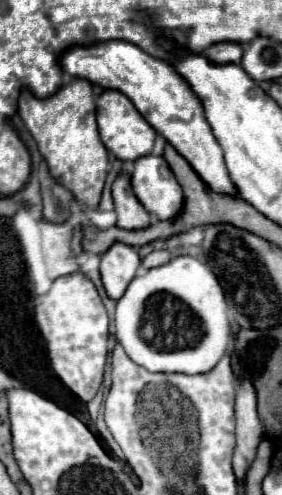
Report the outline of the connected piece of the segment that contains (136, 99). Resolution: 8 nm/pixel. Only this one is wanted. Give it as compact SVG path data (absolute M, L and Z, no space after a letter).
M104 41L90 47L68 49L62 55L62 69L68 75L84 77L104 89L122 91L126 97L130 97L138 113L142 113L142 117L154 127L154 131L162 135L190 163L190 167L198 173L198 177L202 177L210 191L234 197L238 195L236 185L228 175L222 147L218 145L204 117L200 99L190 89L188 81L168 61L148 55L138 45L128 41Z

